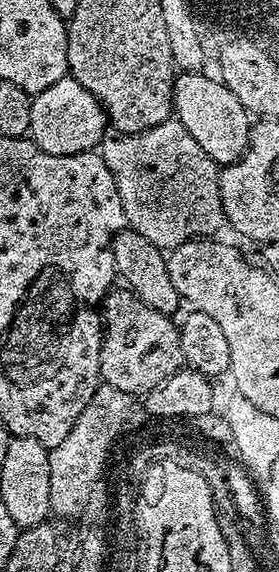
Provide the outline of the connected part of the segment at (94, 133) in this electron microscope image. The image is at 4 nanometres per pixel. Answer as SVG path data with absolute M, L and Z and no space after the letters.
M69 76L56 80L52 88L44 88L44 92L33 95L30 111L32 120L28 137L52 156L68 156L94 150L108 134L106 111L96 96L92 96L92 92L88 92L75 78Z

